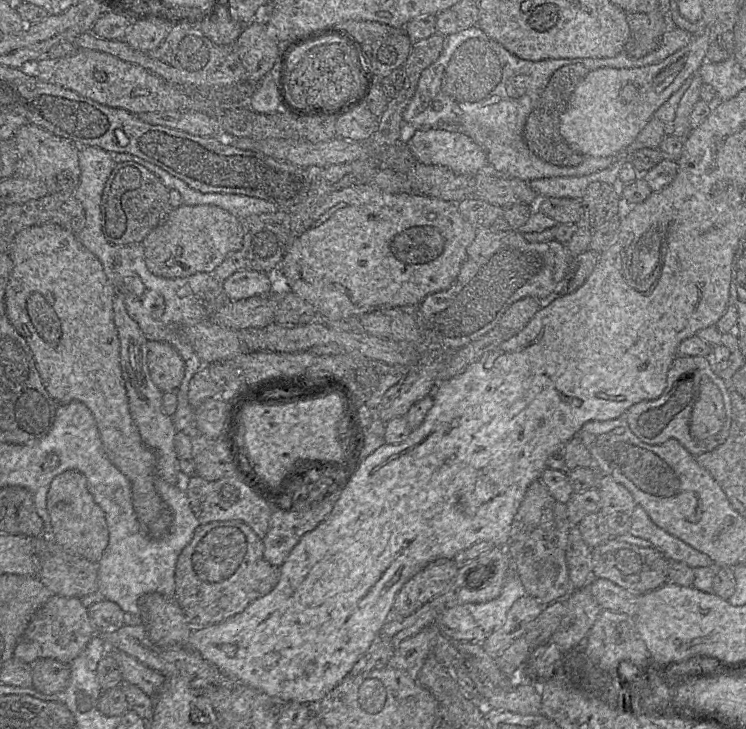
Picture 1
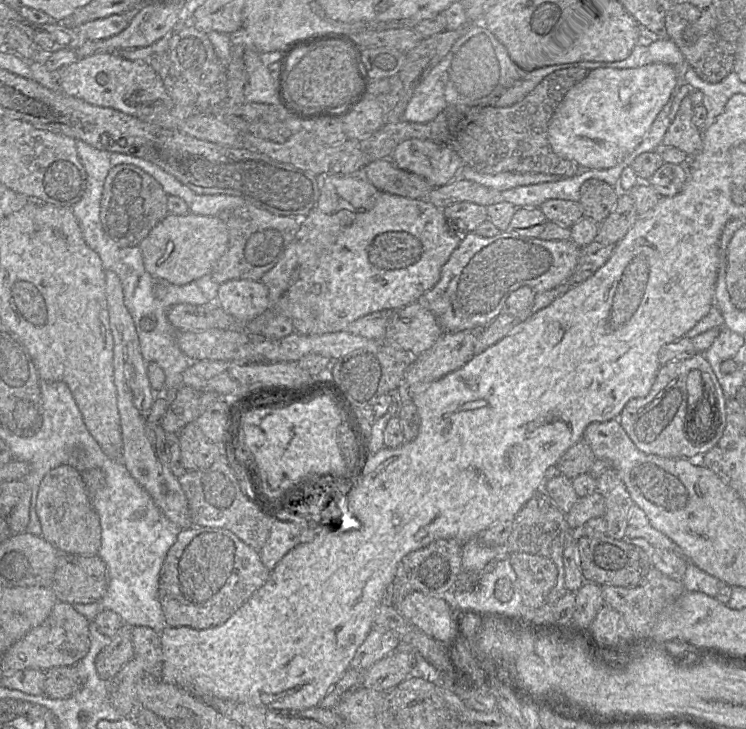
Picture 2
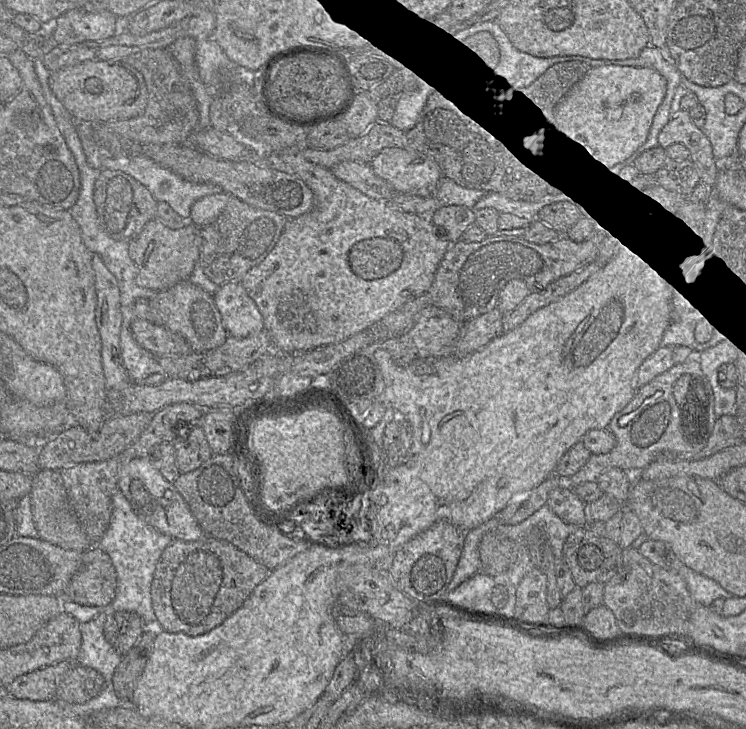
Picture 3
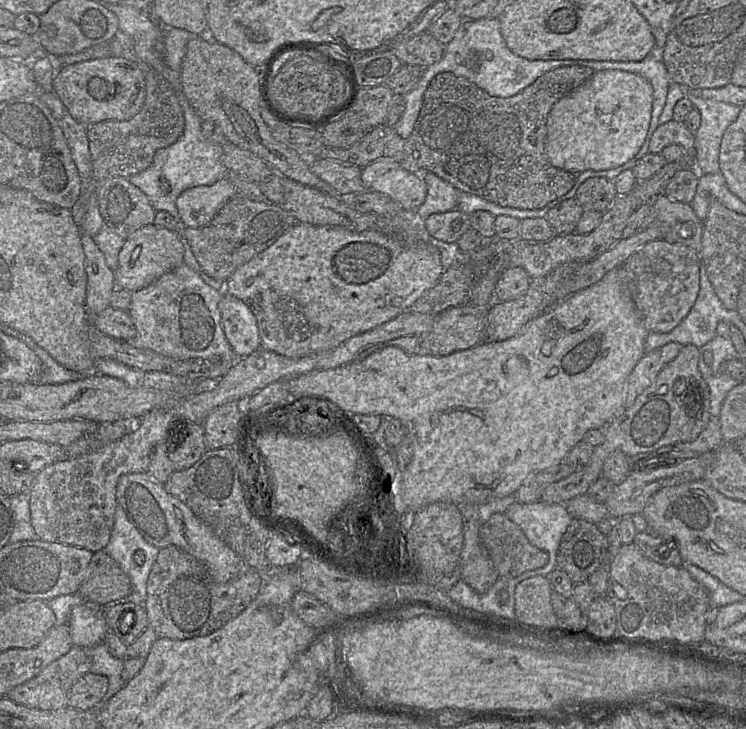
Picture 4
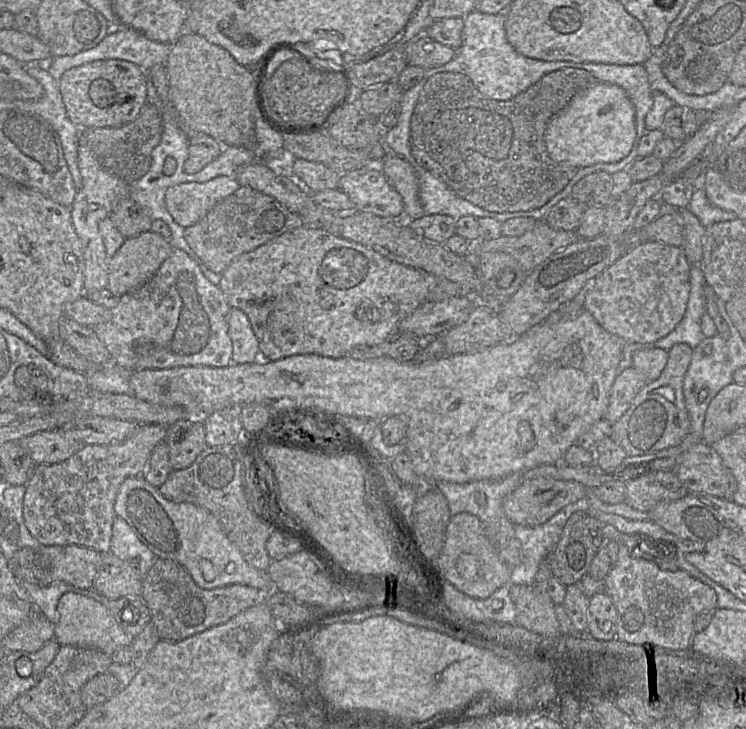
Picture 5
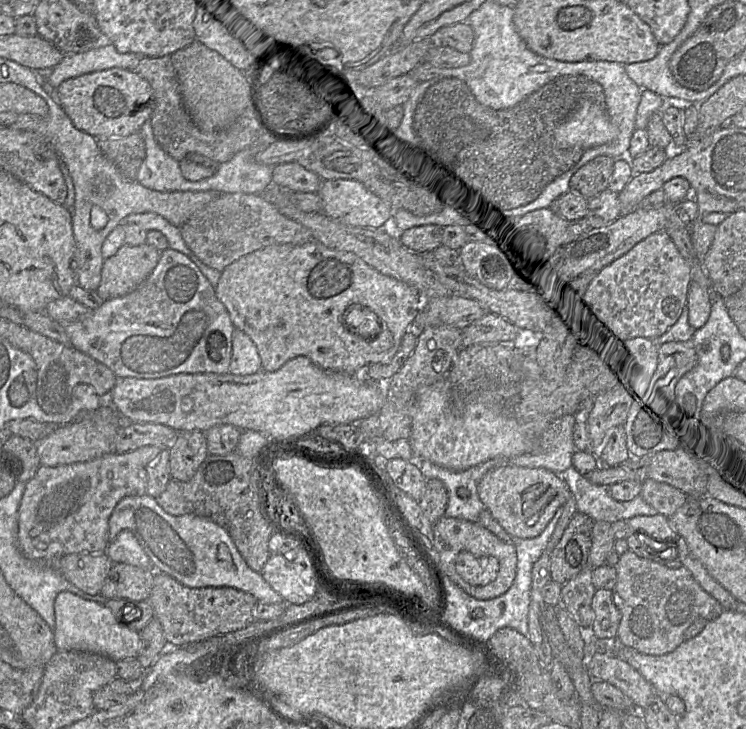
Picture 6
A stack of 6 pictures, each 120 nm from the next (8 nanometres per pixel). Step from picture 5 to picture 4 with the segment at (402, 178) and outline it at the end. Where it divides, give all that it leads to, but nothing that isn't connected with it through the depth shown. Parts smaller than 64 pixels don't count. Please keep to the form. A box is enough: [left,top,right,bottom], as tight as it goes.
[415,171,464,219]

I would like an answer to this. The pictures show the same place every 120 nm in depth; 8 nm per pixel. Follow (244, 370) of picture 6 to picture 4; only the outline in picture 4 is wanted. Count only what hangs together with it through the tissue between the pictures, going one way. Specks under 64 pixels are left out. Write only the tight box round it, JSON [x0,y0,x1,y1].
[218,292,261,358]

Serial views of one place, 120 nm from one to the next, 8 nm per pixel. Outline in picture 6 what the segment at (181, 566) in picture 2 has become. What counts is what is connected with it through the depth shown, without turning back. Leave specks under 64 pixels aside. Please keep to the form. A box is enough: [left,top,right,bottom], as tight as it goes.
[148,572,258,648]

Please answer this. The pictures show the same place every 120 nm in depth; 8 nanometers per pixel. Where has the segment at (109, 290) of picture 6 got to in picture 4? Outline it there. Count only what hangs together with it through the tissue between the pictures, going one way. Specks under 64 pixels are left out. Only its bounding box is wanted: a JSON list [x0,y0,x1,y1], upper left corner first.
[115,224,185,292]

